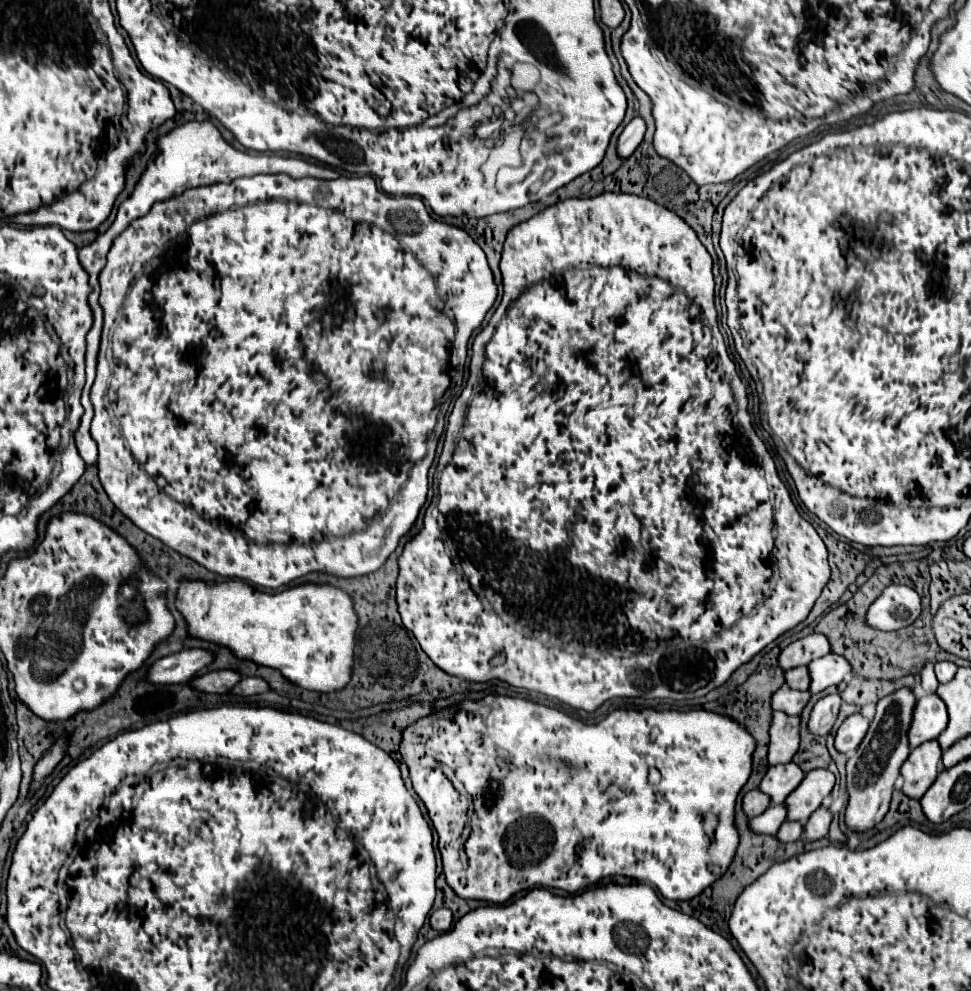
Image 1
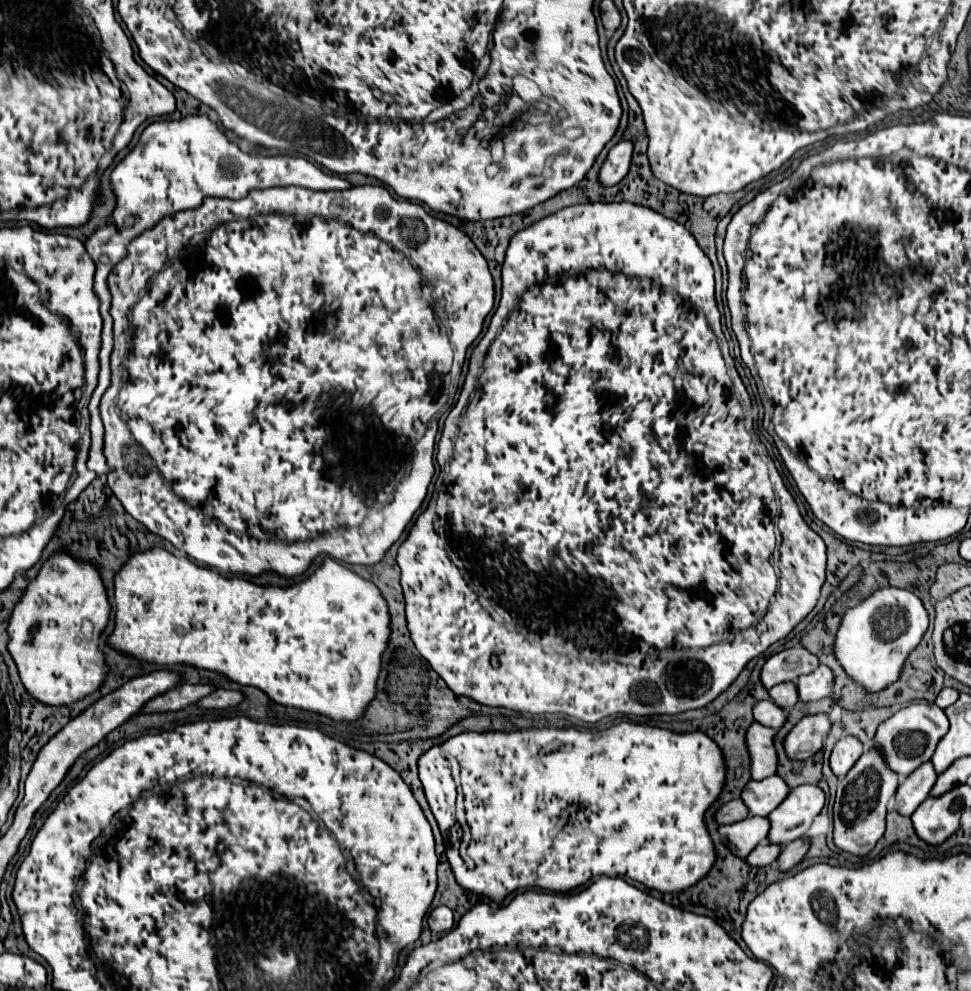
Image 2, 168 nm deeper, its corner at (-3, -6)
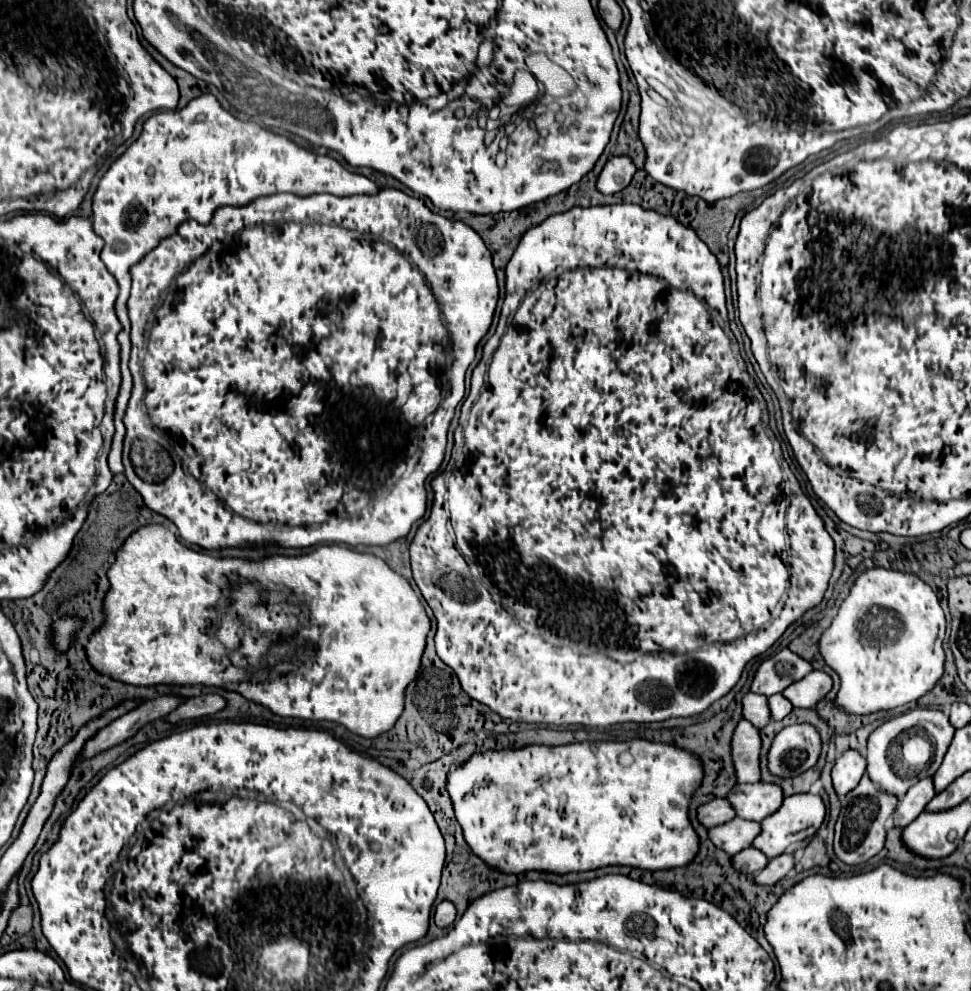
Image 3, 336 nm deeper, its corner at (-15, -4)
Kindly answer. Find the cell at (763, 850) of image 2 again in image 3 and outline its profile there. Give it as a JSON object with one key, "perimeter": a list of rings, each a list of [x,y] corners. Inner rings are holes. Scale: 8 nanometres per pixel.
{"perimeter":[[[746,848],[744,852],[738,852],[736,856],[732,856],[734,868],[744,874],[758,874],[766,868],[768,862],[770,862],[770,858],[764,852],[760,852],[758,848]]]}

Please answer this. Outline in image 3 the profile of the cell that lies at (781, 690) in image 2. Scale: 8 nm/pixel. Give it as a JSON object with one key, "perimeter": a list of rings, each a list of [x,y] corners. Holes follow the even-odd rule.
{"perimeter":[[[778,692],[778,694],[772,694],[772,696],[768,698],[770,712],[772,712],[772,718],[774,718],[774,720],[782,720],[784,716],[788,716],[788,714],[794,710],[794,706],[788,704],[788,702],[790,702],[790,700],[786,700],[786,696],[782,696],[780,692]]]}

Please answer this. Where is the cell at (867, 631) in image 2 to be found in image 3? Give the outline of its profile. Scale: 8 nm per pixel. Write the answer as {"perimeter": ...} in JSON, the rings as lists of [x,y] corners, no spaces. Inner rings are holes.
{"perimeter":[[[866,570],[820,640],[824,662],[838,672],[842,682],[836,704],[850,714],[870,714],[922,698],[944,672],[944,632],[944,610],[926,582],[914,574]]]}

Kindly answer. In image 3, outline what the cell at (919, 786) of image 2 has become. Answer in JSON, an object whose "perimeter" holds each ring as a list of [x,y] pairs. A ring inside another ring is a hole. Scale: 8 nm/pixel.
{"perimeter":[[[924,778],[920,782],[916,782],[906,796],[898,802],[898,808],[894,812],[894,824],[896,826],[908,826],[914,818],[918,818],[926,804],[936,796],[934,790],[934,778]]]}

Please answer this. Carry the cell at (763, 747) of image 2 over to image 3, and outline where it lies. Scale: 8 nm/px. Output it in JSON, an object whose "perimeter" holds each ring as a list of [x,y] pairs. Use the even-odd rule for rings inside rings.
{"perimeter":[[[740,720],[740,726],[734,732],[734,744],[732,744],[738,782],[760,782],[762,778],[760,750],[762,750],[760,728],[750,724],[748,720]]]}

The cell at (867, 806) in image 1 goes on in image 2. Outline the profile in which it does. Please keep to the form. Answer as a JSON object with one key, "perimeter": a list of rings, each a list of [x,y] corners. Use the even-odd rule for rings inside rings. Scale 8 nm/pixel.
{"perimeter":[[[872,748],[852,766],[852,770],[838,780],[834,800],[834,844],[854,856],[866,856],[882,838],[886,828],[886,804],[898,788],[898,776],[886,768],[882,754]]]}

